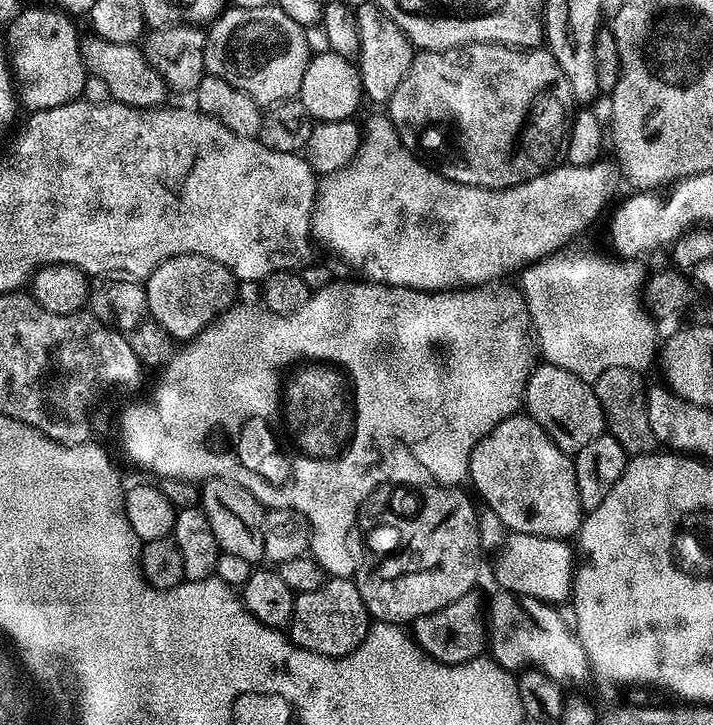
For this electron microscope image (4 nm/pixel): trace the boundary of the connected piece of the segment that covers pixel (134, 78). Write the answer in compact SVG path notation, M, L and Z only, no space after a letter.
M88 34L81 39L80 53L85 69L93 76L105 79L112 100L117 104L135 108L159 108L167 101L164 99L170 96L168 85L164 83L158 70L154 70L143 47L122 42L106 42L98 35Z

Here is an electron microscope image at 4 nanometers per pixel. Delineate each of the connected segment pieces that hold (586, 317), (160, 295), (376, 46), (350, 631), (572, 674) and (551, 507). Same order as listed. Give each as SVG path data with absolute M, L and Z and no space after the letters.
M578 252L574 256L564 256L561 260L554 259L558 258L529 267L529 272L518 282L532 319L534 344L539 355L547 363L562 366L562 370L570 370L570 374L578 374L578 378L589 382L595 382L598 374L603 374L614 366L626 366L643 373L644 368L651 366L652 360L654 364L658 356L658 324L642 305L642 289L646 279L645 261L640 258L606 260L590 252Z
M194 254L175 256L162 262L162 266L158 266L158 270L148 276L146 291L149 317L157 320L172 335L173 340L193 340L237 303L237 283L232 272L226 270L222 262L214 262L214 258Z
M369 2L366 6L356 9L356 17L360 43L358 67L364 95L369 101L372 99L374 103L384 106L410 70L414 45L398 26L398 22L394 22L394 18L390 18L380 9L379 3Z
M352 578L325 579L318 590L299 594L294 602L290 639L297 648L305 648L323 656L345 656L364 641L370 627L370 617L362 594Z
M496 590L496 593L486 600L486 648L491 659L497 660L505 670L513 674L536 668L564 686L582 683L588 676L588 670L590 672L588 654L570 627L569 621L567 624L556 612L559 611L553 605L545 604L538 598L519 597L515 592Z
M517 414L506 418L502 422L498 422L498 426L494 426L494 430L490 430L490 434L486 434L478 442L478 446L474 446L472 456L468 459L468 480L470 484L476 487L475 495L484 499L483 503L490 510L494 510L494 514L498 514L498 518L502 518L502 522L508 527L509 533L521 532L522 534L534 534L535 536L549 536L555 540L561 538L572 538L580 531L580 522L582 519L582 509L580 507L580 499L578 498L578 486L576 485L576 466L573 457L569 453L563 452L554 441L546 434L546 430L542 430L542 426L538 426L538 422L534 422L532 417L527 414Z

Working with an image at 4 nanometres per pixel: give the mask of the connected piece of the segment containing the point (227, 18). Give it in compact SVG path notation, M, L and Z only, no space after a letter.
M272 2L258 6L258 10L225 7L211 21L204 38L205 73L230 82L230 86L238 86L238 90L250 94L262 106L299 97L310 59L308 36L304 32L307 32L305 25L294 22L290 14Z

